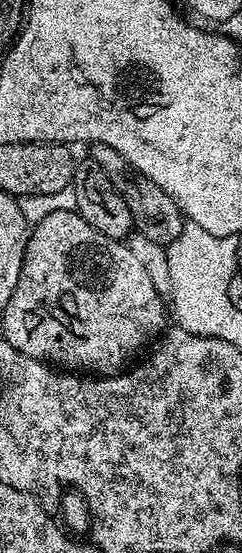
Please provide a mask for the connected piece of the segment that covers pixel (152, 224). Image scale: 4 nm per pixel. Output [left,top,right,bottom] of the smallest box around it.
[90,145,186,247]

